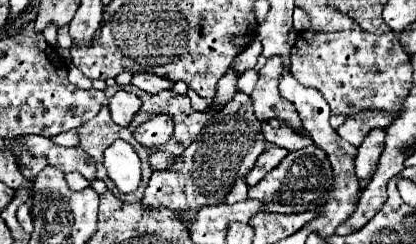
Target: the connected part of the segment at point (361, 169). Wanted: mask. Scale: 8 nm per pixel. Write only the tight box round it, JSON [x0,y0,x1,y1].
[355,129,383,179]

